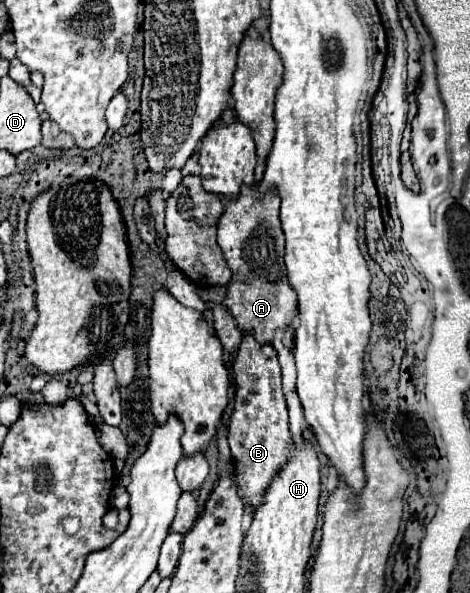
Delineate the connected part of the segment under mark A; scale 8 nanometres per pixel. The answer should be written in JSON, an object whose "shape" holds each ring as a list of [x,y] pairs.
{"shape":[[[249,187],[239,197],[229,197],[217,223],[217,243],[233,273],[223,305],[229,307],[241,331],[253,331],[259,343],[271,343],[273,331],[285,329],[297,307],[297,297],[283,265],[285,237],[279,223],[279,197],[271,193],[259,199]]]}

